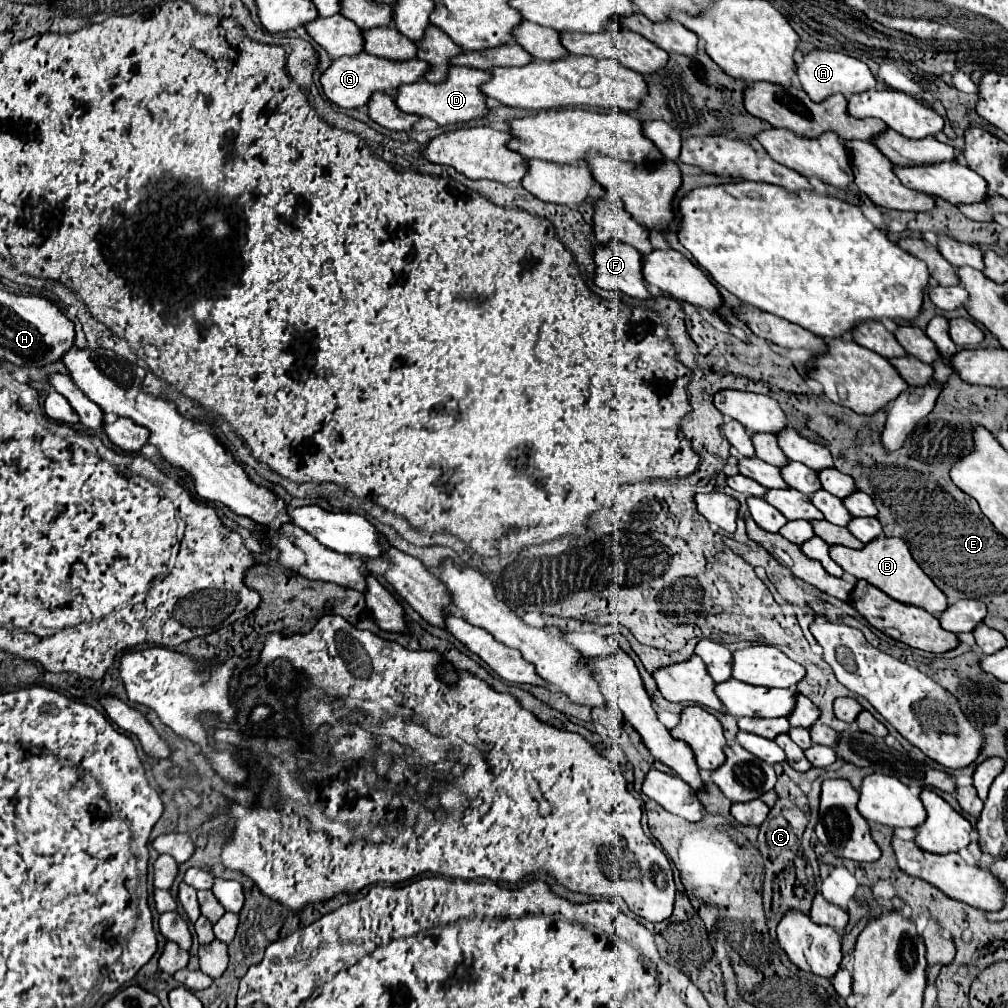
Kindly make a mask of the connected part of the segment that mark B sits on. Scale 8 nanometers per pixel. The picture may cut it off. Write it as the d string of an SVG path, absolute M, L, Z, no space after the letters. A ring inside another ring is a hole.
M879 537L877 541L871 541L869 545L865 545L865 549L849 549L843 545L833 545L829 551L831 551L833 561L841 565L845 573L853 575L855 579L865 579L867 583L875 585L877 589L881 589L895 601L921 607L933 615L941 615L947 609L947 597L915 563L915 559L909 553L907 543L901 539Z

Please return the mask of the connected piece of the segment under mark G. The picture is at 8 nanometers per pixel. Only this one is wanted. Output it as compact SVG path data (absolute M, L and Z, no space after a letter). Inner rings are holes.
M363 51L361 55L339 57L337 61L331 61L331 65L321 73L321 85L323 85L323 93L329 97L329 101L333 101L335 105L345 107L345 109L353 109L353 107L357 109L357 107L367 105L371 93L375 93L375 91L395 93L395 89L399 85L419 81L427 69L429 69L429 65L417 57L415 57L415 61L385 61L383 57L373 57Z

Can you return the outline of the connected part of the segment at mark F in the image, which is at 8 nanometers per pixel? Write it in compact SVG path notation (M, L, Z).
M621 241L607 245L593 245L595 253L595 285L601 289L619 289L635 299L649 299L641 275L641 253Z

